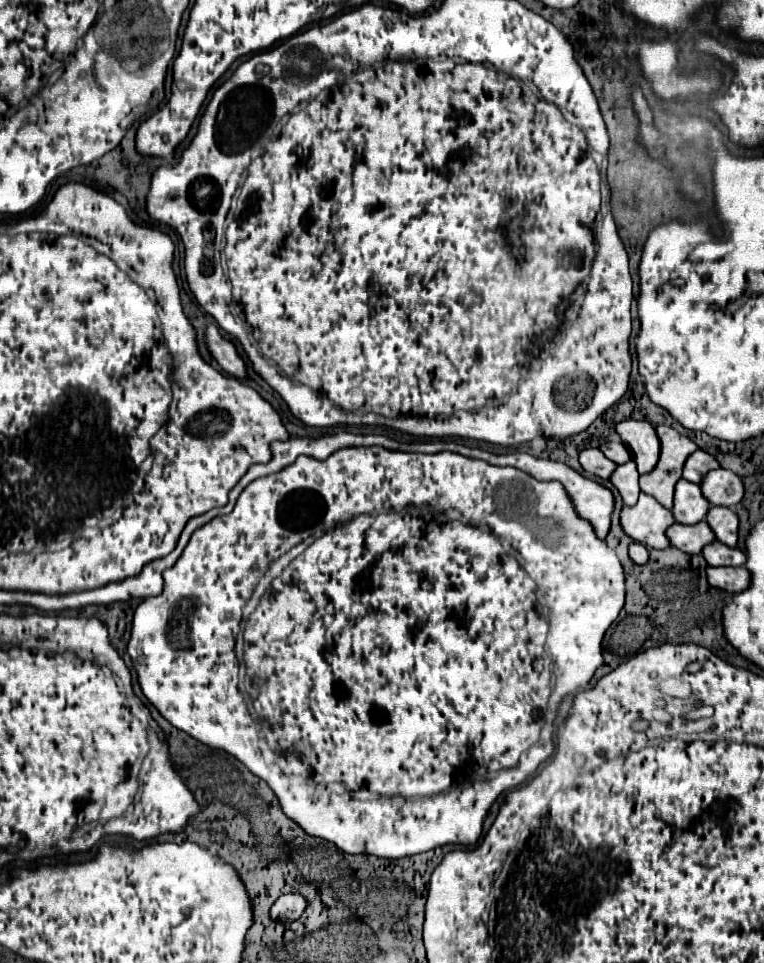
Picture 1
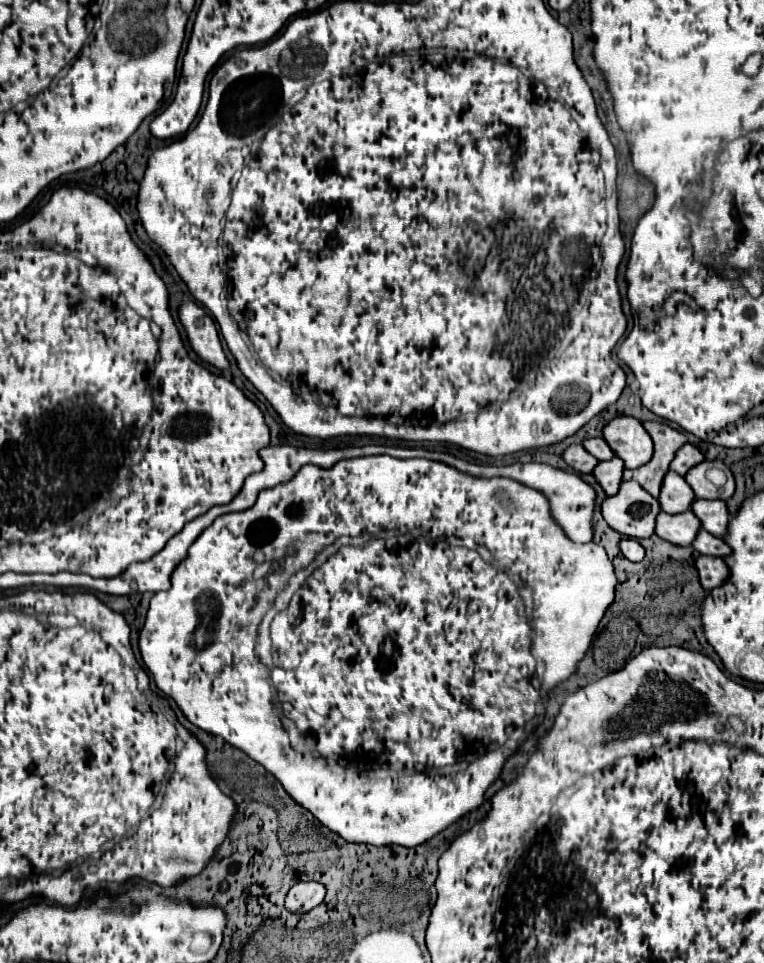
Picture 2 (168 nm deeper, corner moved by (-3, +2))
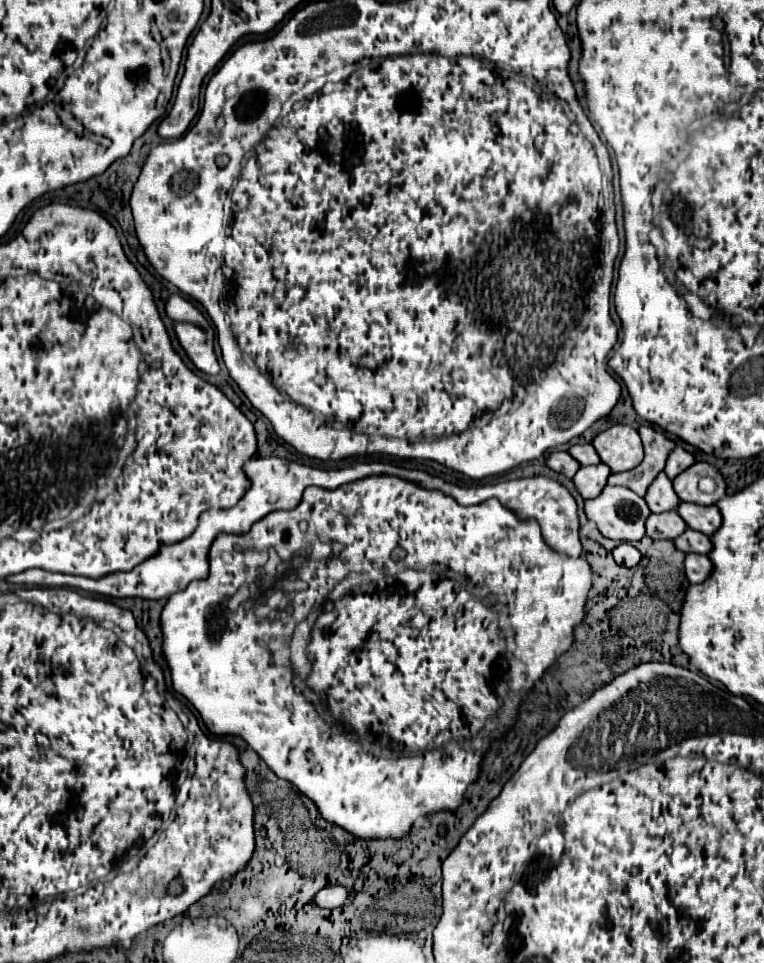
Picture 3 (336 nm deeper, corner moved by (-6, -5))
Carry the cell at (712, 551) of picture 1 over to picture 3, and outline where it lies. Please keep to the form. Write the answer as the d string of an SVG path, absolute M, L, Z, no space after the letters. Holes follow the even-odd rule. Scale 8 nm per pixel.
M685 529L677 539L675 539L675 547L683 553L703 553L707 555L711 551L711 541L707 535L695 531L695 529Z

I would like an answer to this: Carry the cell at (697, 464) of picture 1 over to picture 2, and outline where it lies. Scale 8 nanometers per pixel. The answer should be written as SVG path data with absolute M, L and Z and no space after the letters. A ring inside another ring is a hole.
M686 444L686 446L682 446L682 448L676 452L676 458L672 460L670 470L678 472L680 476L684 476L692 466L698 466L700 460L704 460L704 454L702 454L696 446Z

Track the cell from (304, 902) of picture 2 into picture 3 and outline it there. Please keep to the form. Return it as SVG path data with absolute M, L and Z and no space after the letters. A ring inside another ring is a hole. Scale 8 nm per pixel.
M327 887L315 895L315 903L327 909L333 909L333 907L341 907L347 901L347 897L349 897L349 891L345 887Z

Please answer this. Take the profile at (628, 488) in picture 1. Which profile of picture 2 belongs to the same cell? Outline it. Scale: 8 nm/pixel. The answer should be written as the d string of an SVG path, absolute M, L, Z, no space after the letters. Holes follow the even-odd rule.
M612 458L608 462L600 462L600 466L594 468L594 476L600 482L600 486L606 490L606 494L616 494L620 490L622 482L622 472L624 472L624 462L620 458Z

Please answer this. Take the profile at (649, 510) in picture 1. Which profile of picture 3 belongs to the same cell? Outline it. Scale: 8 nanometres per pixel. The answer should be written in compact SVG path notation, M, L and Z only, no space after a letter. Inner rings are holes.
M607 485L603 489L603 493L599 493L599 497L585 501L585 515L587 515L587 519L591 519L597 525L597 529L605 537L635 543L645 535L645 519L651 515L651 511L649 511L647 503L643 501L643 497L639 497L631 489Z

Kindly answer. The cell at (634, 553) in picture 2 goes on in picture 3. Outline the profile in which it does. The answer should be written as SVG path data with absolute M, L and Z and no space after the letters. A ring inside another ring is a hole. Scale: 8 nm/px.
M621 543L611 553L613 553L613 559L623 567L635 567L641 559L641 553L631 543Z

